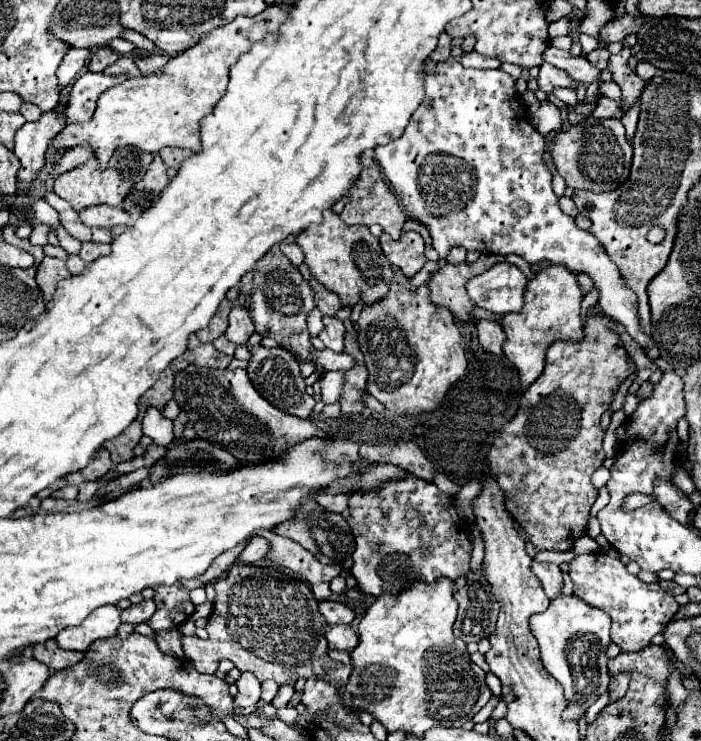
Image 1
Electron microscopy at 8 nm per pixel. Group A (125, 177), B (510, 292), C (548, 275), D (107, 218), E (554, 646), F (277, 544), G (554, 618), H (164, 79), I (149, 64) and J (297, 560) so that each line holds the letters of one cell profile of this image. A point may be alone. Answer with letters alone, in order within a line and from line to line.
A
B
C
D
E G
F J
H
I

